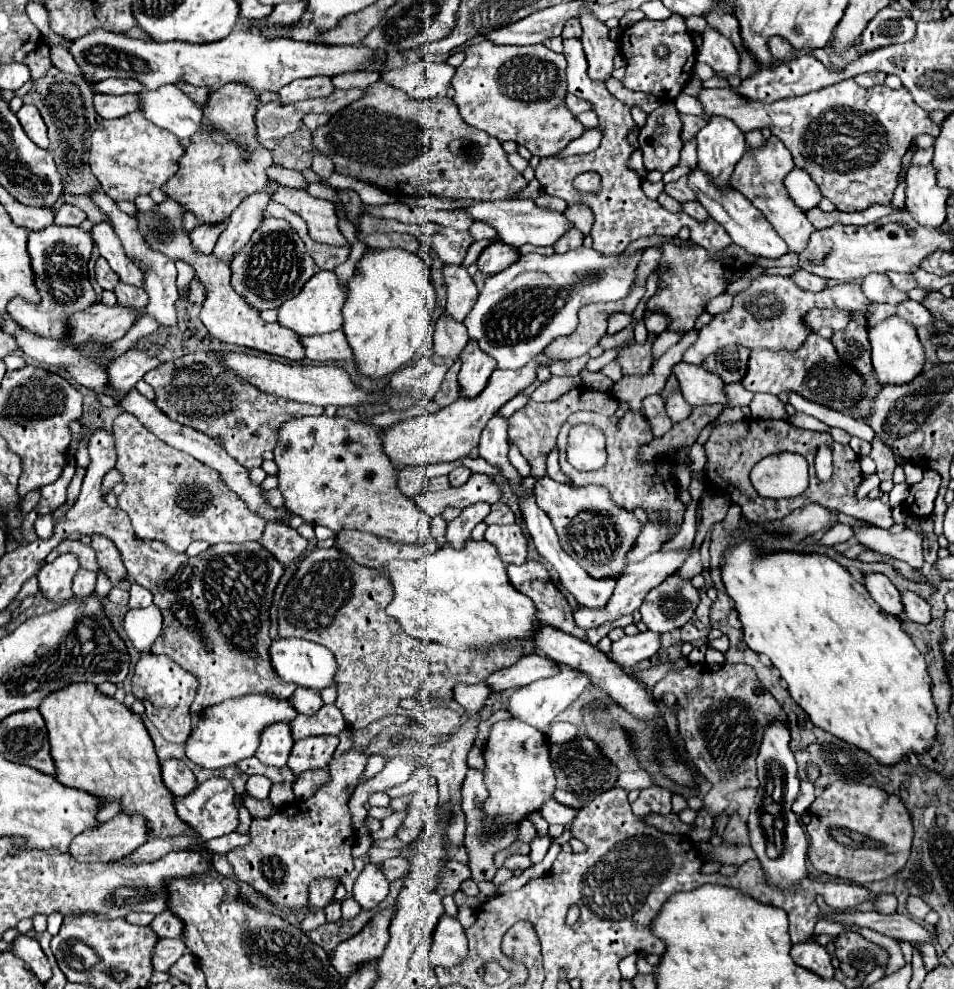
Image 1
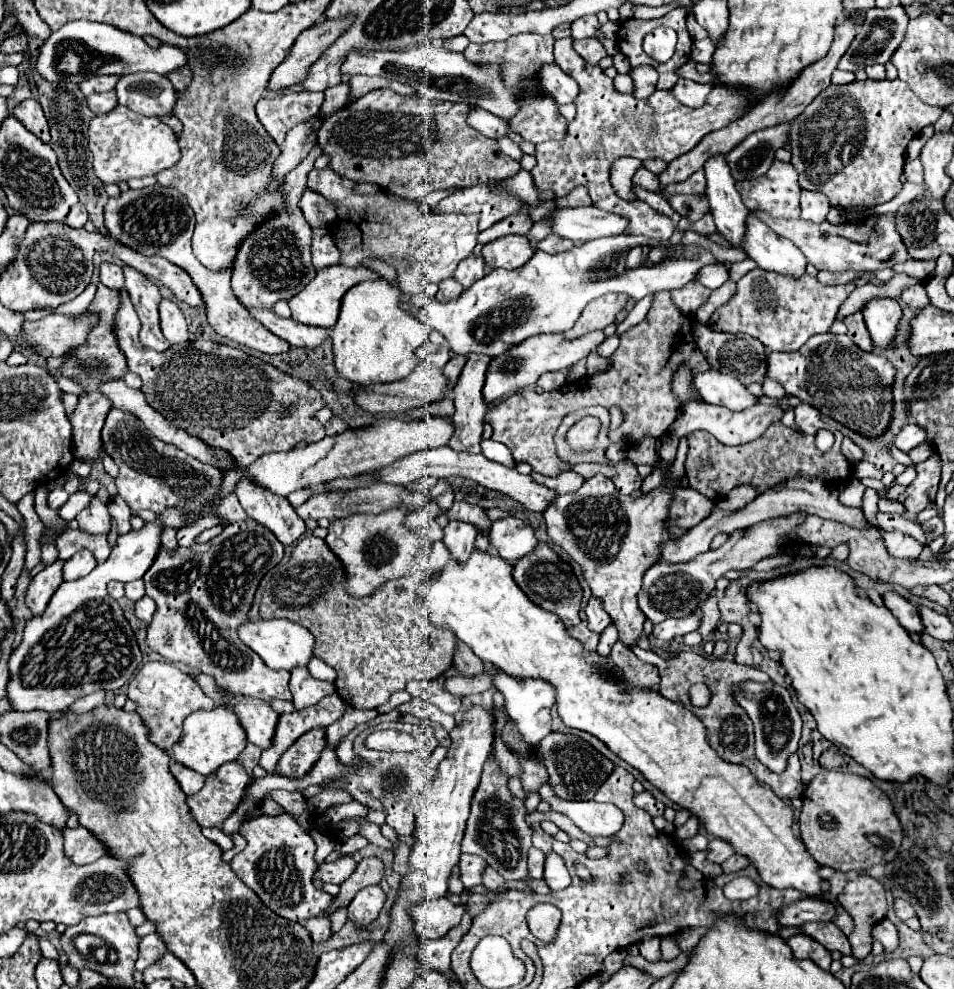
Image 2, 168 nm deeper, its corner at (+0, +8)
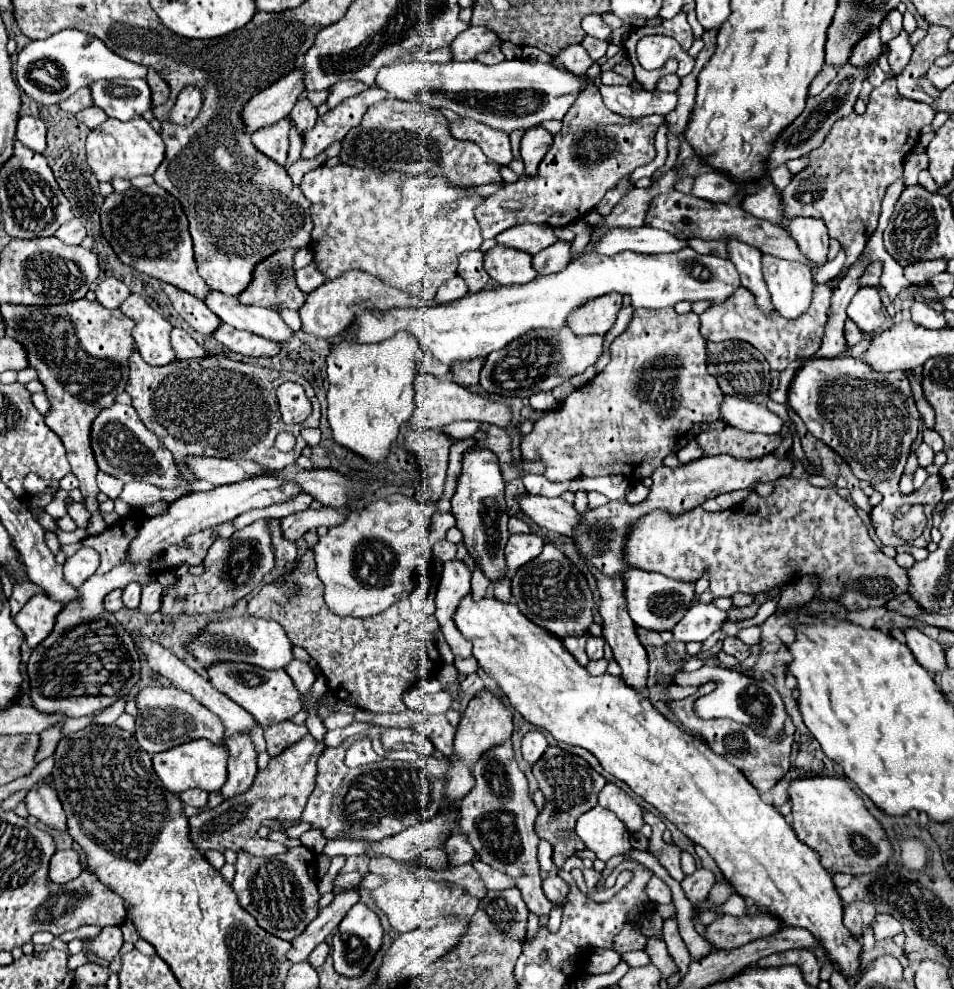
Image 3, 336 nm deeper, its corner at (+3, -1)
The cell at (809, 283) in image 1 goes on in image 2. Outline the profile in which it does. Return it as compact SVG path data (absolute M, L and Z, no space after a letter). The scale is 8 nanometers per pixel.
M819 272L817 280L821 284L843 284L843 282L853 282L861 274L831 274L831 272Z

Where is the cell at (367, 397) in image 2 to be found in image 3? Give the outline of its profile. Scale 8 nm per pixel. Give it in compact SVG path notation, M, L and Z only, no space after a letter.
M418 373L416 375L416 411L414 417L410 421L414 421L414 425L418 429L438 429L444 427L448 423L454 421L478 421L478 423L488 423L488 425L496 425L496 427L510 427L512 425L512 409L504 403L498 401L490 401L458 383L454 383L452 379L438 379L430 373Z

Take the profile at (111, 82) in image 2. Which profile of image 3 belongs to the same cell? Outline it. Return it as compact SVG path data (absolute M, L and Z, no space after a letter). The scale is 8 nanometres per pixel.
M88 87L76 91L74 95L70 95L70 97L64 99L64 101L60 101L58 105L60 105L62 111L68 111L68 113L78 113L78 111L90 107L90 105L92 105L92 97L90 97Z

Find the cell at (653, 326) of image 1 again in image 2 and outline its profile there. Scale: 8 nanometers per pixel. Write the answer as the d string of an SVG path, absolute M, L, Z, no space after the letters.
M689 282L689 284L685 284L683 288L671 290L671 300L673 300L673 304L675 304L685 316L693 316L695 310L707 302L709 294L711 294L709 288L697 284L697 282Z

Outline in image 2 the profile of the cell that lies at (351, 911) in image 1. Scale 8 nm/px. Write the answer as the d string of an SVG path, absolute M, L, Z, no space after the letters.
M341 906L337 908L333 914L331 914L331 932L337 932L345 922L347 922L347 906Z

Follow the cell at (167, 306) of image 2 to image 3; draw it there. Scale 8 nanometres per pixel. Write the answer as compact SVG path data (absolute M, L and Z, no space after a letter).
M172 329L172 347L178 355L178 359L200 359L206 357L206 349L198 345L186 331Z

